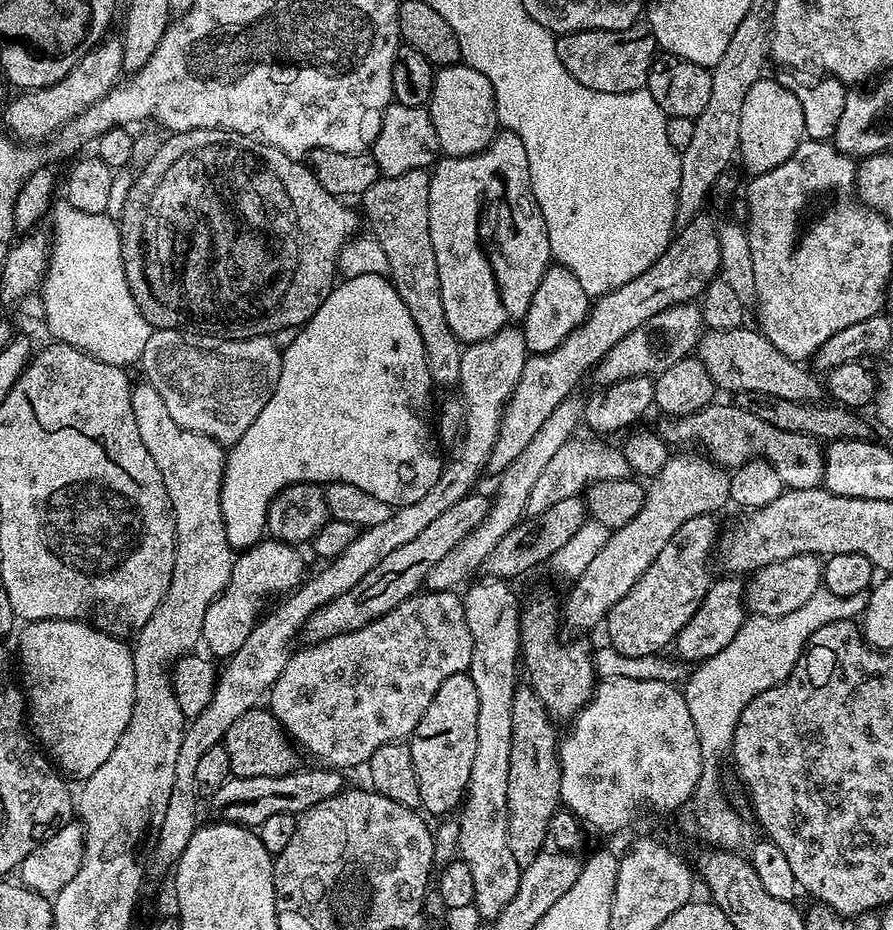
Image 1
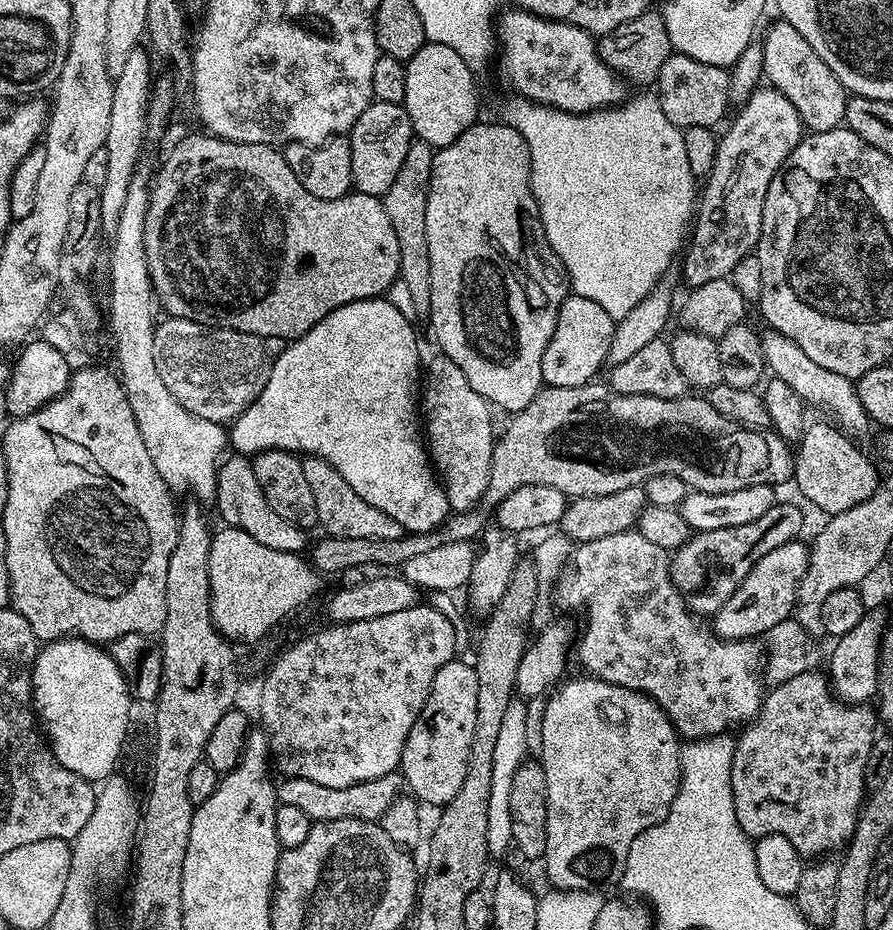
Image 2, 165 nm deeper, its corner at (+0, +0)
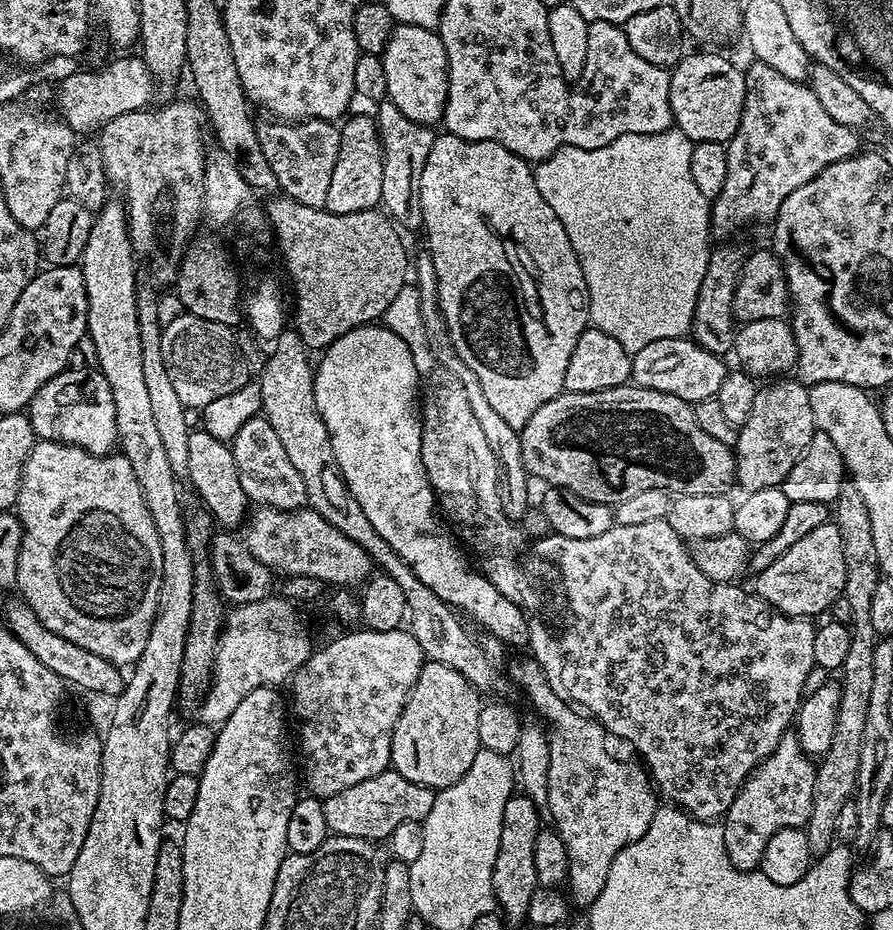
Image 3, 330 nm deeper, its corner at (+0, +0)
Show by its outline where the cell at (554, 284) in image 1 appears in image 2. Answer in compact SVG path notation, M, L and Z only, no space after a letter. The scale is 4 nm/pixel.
M570 294L556 315L554 334L542 354L542 378L550 388L569 388L593 383L600 367L608 364L610 342L616 333L617 321L612 319L598 302Z

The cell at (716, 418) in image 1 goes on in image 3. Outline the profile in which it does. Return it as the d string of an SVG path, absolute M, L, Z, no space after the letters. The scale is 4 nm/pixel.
M631 382L622 386L614 386L610 390L598 390L597 392L559 392L553 400L546 402L546 406L538 406L538 410L534 410L534 418L530 418L530 422L526 422L526 426L519 429L519 434L522 446L522 462L529 477L536 479L537 476L538 479L545 480L545 485L553 488L565 488L578 494L578 498L586 498L590 502L617 506L628 498L641 493L642 490L654 490L655 488L664 488L669 494L677 496L685 496L686 494L718 494L723 496L729 491L728 487L733 487L736 484L735 451L729 445L718 442L718 438L710 438L710 434L706 434L706 430L702 430L702 426L696 424L694 410L688 401L674 398L674 394L662 394L662 390L646 390Z

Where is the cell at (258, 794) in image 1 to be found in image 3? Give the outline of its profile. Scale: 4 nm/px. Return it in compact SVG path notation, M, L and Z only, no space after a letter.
M389 770L374 778L366 778L366 782L358 782L358 786L350 786L346 790L338 790L338 794L323 797L326 826L329 833L338 836L381 842L404 823L419 825L426 814L430 814L435 797L433 789L410 782L402 778L402 774Z

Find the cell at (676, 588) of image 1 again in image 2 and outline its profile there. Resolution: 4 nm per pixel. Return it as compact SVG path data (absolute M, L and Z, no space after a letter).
M777 502L762 518L746 522L742 526L722 530L697 531L689 535L688 541L675 549L670 560L672 581L678 591L683 592L688 607L701 618L715 616L719 608L742 586L746 574L770 550L778 550L786 542L797 539L804 528L804 512L796 504Z

